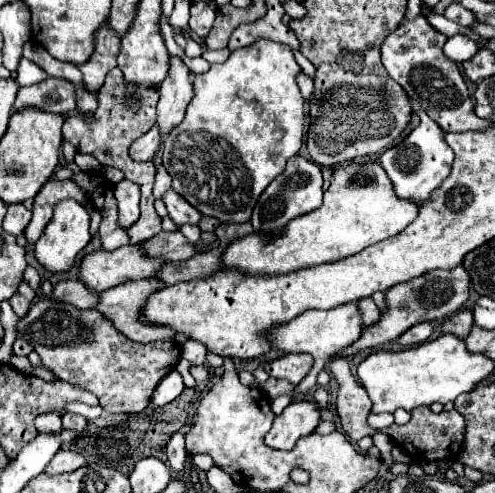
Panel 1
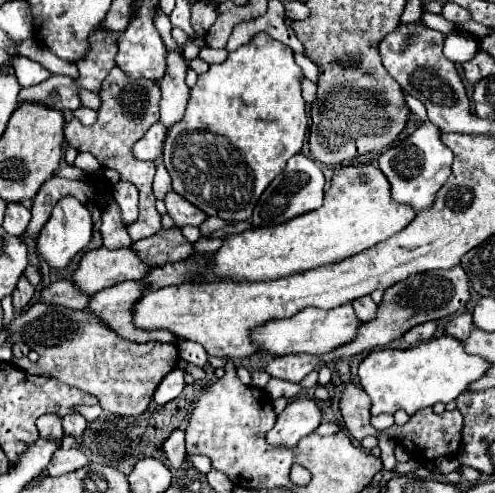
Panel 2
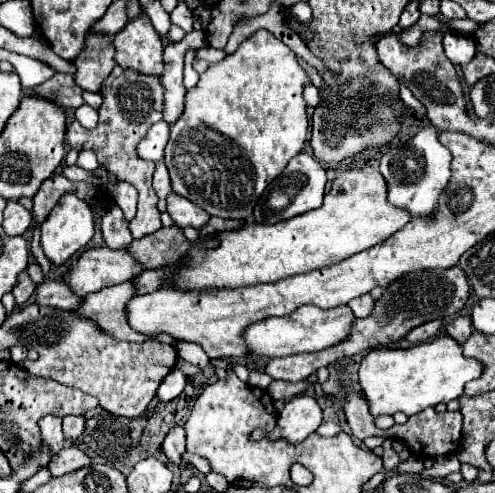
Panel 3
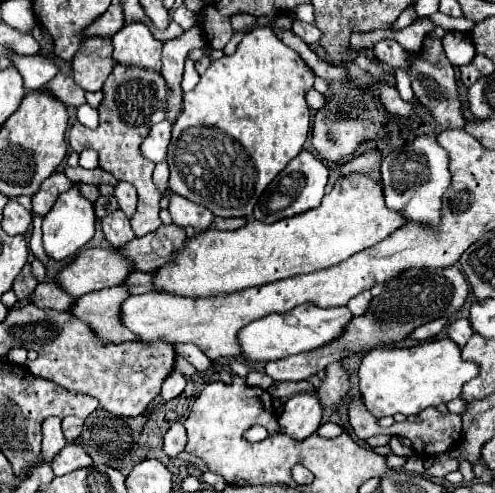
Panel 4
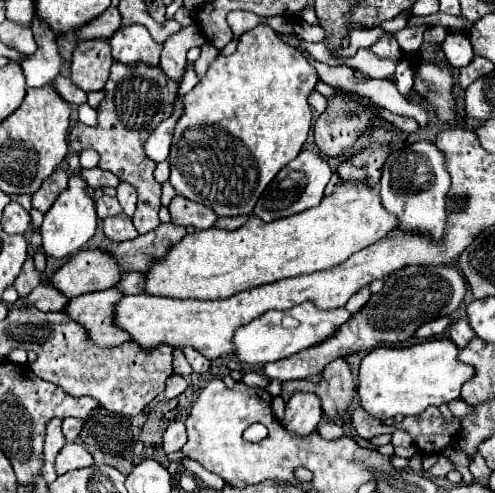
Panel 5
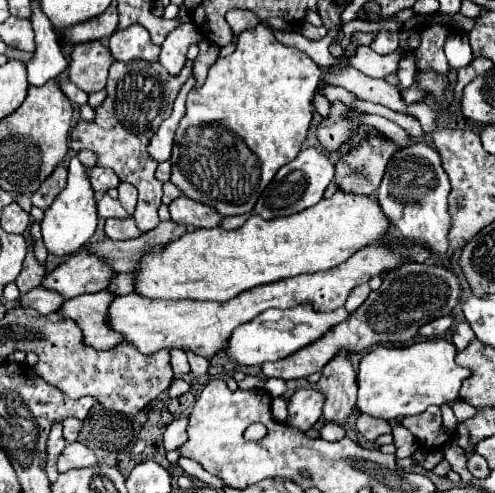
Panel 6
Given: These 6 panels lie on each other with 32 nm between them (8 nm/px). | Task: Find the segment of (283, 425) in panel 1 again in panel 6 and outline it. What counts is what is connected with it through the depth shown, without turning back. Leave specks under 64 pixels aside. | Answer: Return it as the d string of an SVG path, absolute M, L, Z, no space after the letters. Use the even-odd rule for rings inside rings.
M298 388L288 402L288 424L306 432L320 420L320 410L324 406L324 394L312 388Z

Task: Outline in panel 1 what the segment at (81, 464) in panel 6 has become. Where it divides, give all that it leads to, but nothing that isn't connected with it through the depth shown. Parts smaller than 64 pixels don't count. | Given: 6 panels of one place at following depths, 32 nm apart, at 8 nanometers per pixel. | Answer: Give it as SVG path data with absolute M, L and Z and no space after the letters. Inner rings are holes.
M60 448L60 452L56 452L56 456L46 466L46 474L56 476L56 474L64 474L64 472L74 472L74 470L82 468L84 464L86 464L86 458L80 452Z

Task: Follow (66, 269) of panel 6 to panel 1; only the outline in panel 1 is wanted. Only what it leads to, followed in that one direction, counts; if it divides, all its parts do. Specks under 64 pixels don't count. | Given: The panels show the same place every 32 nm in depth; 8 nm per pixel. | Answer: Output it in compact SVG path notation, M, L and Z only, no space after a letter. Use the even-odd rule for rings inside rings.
M122 246L118 250L96 250L92 254L86 254L78 268L78 280L96 292L102 292L104 288L114 288L128 280L142 280L152 278L156 270L162 268L164 262L160 260L148 260L140 252L138 246Z

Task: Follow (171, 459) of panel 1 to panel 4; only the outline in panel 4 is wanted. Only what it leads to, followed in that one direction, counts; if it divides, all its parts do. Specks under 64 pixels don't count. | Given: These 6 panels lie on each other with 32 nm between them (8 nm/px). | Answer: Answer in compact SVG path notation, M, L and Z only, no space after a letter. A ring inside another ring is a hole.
M174 422L168 432L164 434L164 452L174 460L176 454L180 454L186 446L186 428L182 422Z

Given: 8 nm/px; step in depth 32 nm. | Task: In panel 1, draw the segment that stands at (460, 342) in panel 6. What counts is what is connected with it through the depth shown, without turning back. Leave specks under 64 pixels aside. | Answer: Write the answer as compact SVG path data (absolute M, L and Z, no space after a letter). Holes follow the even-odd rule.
M462 310L462 312L452 314L452 316L442 324L442 332L454 334L454 336L458 336L460 340L466 340L472 324L474 324L472 312L470 312L470 310Z

